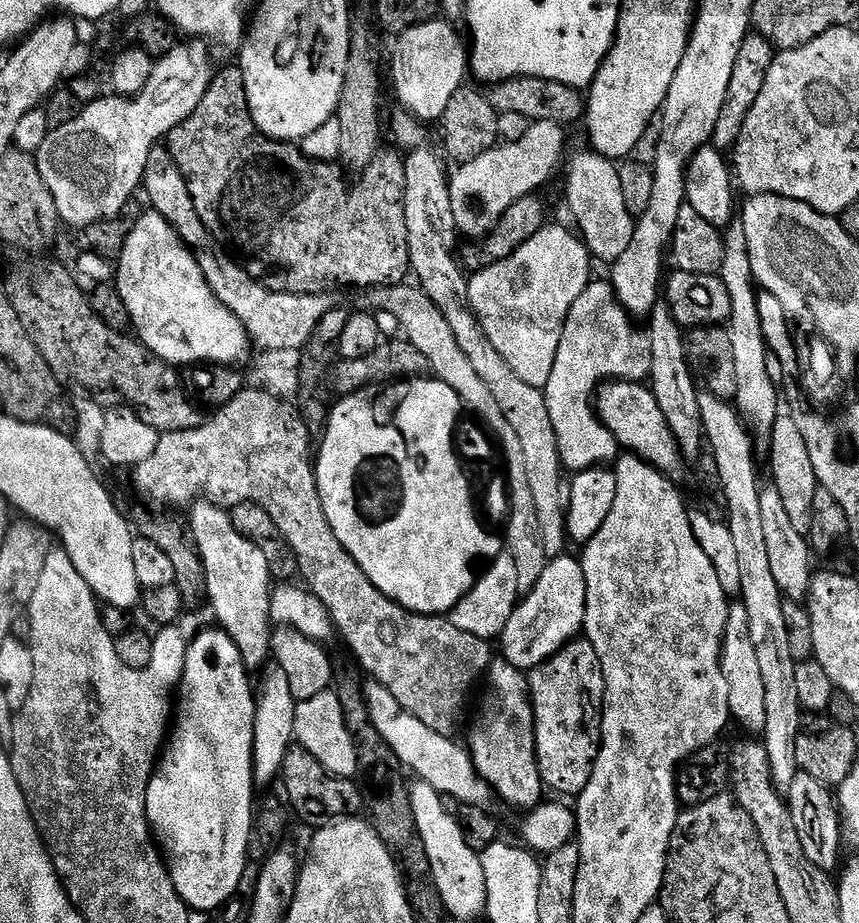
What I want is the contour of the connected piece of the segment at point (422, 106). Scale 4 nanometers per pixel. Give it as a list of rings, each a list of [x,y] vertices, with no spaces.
[[[437,18],[408,28],[399,33],[397,40],[400,41],[397,42],[396,53],[392,56],[392,82],[396,86],[397,94],[404,99],[403,107],[424,122],[439,121],[443,117],[450,98],[454,98],[454,94],[465,83],[464,75],[467,77],[470,72],[469,49],[466,47],[465,41],[463,44],[459,34],[451,27],[455,28],[447,19]]]

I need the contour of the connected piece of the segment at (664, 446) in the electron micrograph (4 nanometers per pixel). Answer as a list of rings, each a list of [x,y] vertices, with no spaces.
[[[609,380],[600,385],[594,407],[600,421],[604,423],[606,430],[610,430],[610,434],[614,434],[621,449],[641,456],[669,478],[676,478],[686,467],[678,442],[670,430],[670,422],[666,422],[651,387],[631,380]]]

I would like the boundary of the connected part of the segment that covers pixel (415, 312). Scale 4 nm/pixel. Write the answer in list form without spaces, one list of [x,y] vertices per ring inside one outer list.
[[[408,282],[389,284],[371,289],[371,307],[382,311],[389,311],[398,316],[403,329],[408,331],[408,341],[426,358],[430,372],[435,379],[446,382],[450,390],[458,394],[458,398],[468,411],[475,414],[491,431],[495,439],[499,440],[504,449],[506,472],[508,468],[508,484],[512,487],[512,513],[508,516],[508,540],[506,536],[506,550],[510,558],[514,558],[514,566],[518,570],[518,590],[527,594],[542,578],[542,570],[546,570],[550,557],[542,546],[542,530],[538,530],[538,510],[534,510],[534,498],[530,495],[530,485],[526,483],[526,462],[522,458],[522,446],[518,443],[518,433],[506,422],[506,414],[502,414],[502,406],[490,394],[490,386],[482,382],[474,370],[473,364],[466,358],[462,346],[458,346],[458,338],[450,331],[446,318],[442,318],[442,310],[430,302],[430,298],[418,286],[412,288]]]

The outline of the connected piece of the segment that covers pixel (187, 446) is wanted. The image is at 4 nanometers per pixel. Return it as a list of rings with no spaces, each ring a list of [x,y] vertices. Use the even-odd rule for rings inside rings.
[[[245,387],[229,404],[217,407],[212,417],[205,419],[197,428],[181,432],[165,432],[158,442],[158,450],[137,464],[131,473],[136,488],[148,500],[157,500],[157,505],[168,510],[184,510],[196,503],[198,498],[219,504],[231,510],[240,504],[257,504],[274,518],[280,535],[292,548],[298,561],[298,572],[309,592],[313,592],[326,606],[332,619],[332,627],[348,643],[356,660],[377,680],[418,722],[430,726],[443,736],[455,737],[456,727],[464,716],[468,695],[476,683],[485,679],[494,659],[494,648],[474,634],[458,630],[443,615],[423,616],[406,610],[398,602],[386,598],[366,574],[354,562],[354,558],[344,549],[342,542],[334,538],[330,522],[322,510],[322,502],[316,485],[314,471],[314,444],[308,441],[310,429],[303,415],[289,401],[280,400],[260,388]]]

